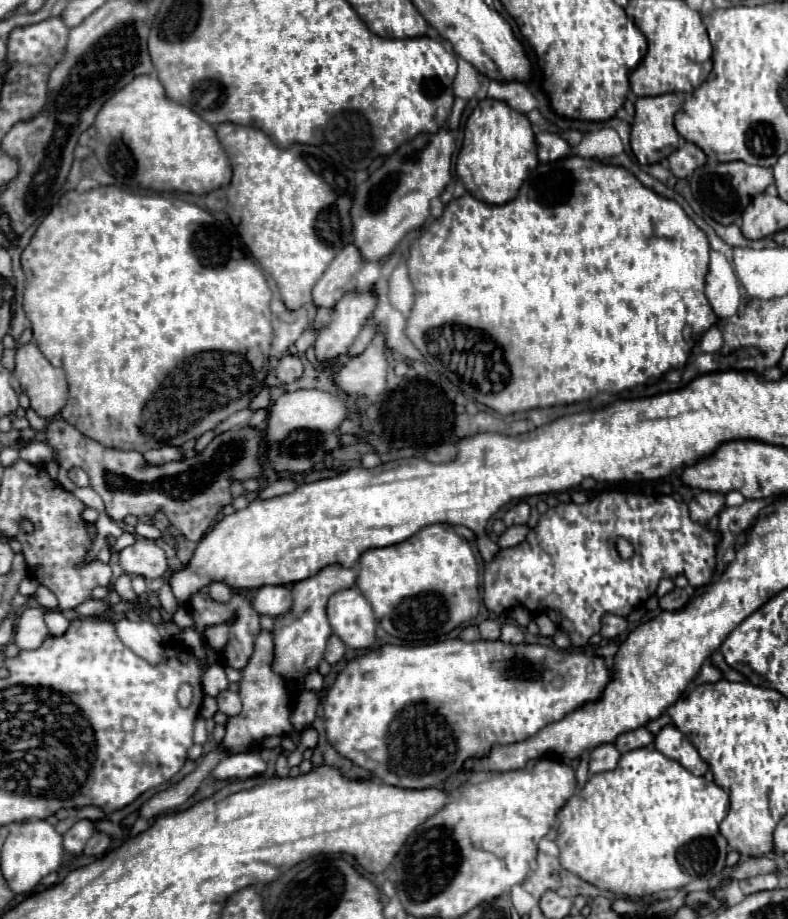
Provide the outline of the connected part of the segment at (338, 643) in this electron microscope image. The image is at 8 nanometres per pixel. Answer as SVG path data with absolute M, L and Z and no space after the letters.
M331 635L329 643L327 643L327 651L325 651L325 661L333 665L333 663L341 661L343 655L345 655L345 645L343 645L343 641L341 641L337 635Z

